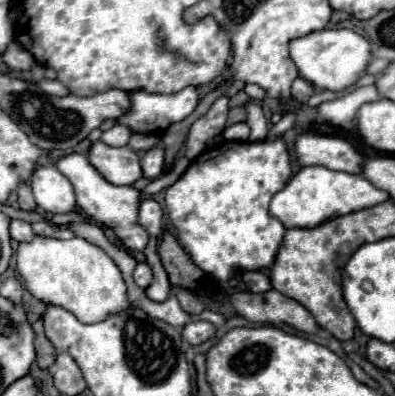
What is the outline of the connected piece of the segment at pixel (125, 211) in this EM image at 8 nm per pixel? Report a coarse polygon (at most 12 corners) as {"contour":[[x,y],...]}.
{"contour":[[67,154],[59,172],[77,206],[109,226],[129,250],[149,236],[137,224],[139,192],[115,186],[83,154]]}

